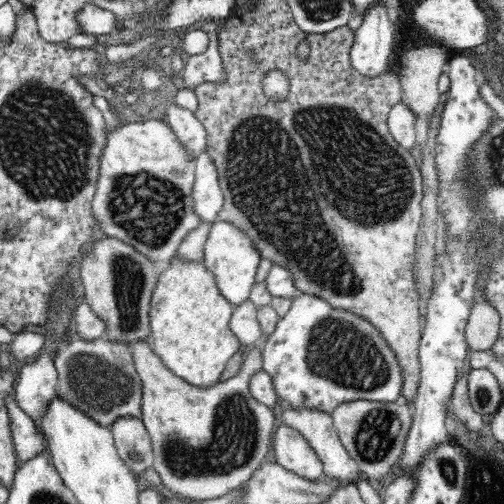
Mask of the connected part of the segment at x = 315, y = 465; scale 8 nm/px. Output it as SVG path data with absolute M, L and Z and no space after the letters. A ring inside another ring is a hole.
M282 424L275 431L276 460L290 472L308 480L324 474L324 464L310 441L293 426Z

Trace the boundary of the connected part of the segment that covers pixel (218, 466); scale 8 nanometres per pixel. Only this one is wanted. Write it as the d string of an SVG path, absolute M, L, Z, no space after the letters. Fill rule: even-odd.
M146 342L131 347L144 383L141 419L151 436L153 467L162 483L197 501L220 498L248 483L266 463L276 426L274 412L250 390L252 377L263 370L260 347L244 354L236 374L210 386L196 386L176 376Z

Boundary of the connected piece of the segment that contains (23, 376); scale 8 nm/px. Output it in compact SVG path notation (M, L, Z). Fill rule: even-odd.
M50 344L44 348L44 354L39 354L31 363L24 365L20 371L17 384L17 401L21 409L36 423L40 410L46 400L58 390L59 372L52 354Z

